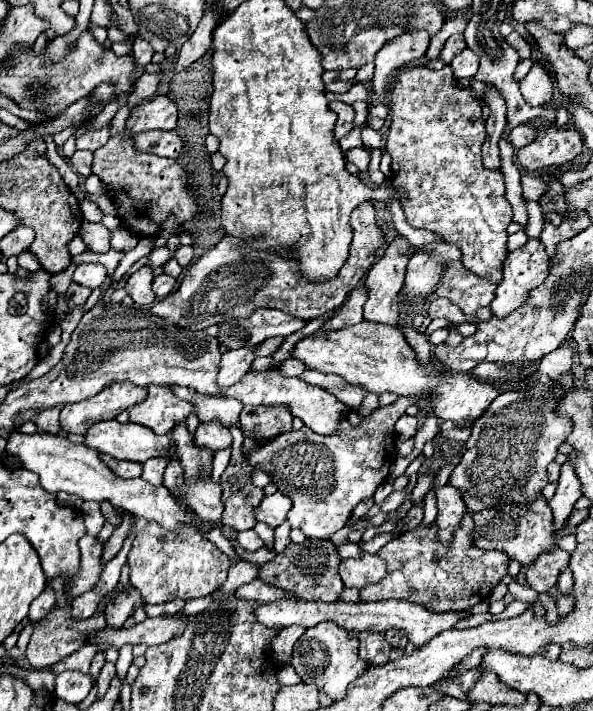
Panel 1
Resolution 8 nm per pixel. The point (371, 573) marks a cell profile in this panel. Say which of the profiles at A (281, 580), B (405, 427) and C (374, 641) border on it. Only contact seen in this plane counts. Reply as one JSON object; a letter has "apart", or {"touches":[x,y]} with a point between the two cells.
{"A":{"touches":[340,575]},"B":"apart","C":"apart"}

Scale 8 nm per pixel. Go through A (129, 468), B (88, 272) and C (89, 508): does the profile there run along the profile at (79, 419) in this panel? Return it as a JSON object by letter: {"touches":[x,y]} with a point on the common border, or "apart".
{"A":"apart","B":"apart","C":"apart"}

